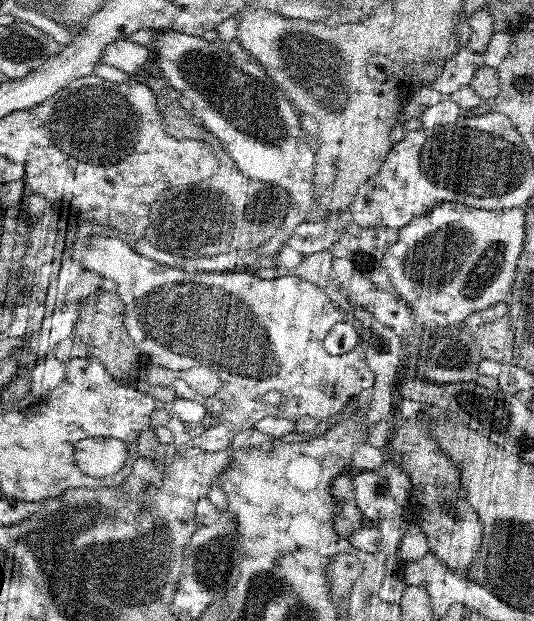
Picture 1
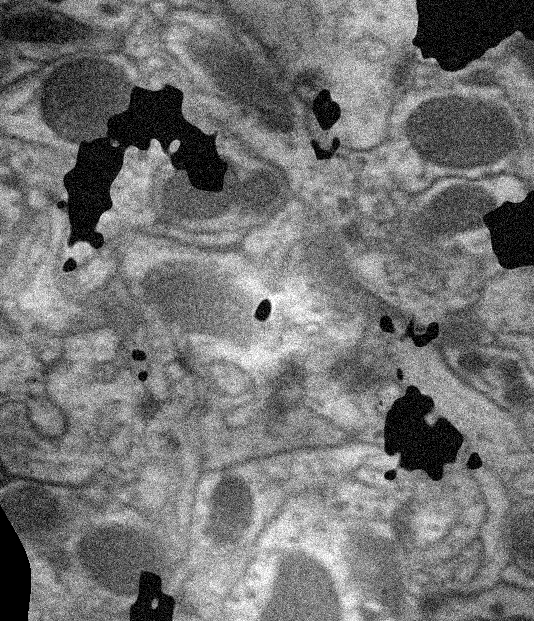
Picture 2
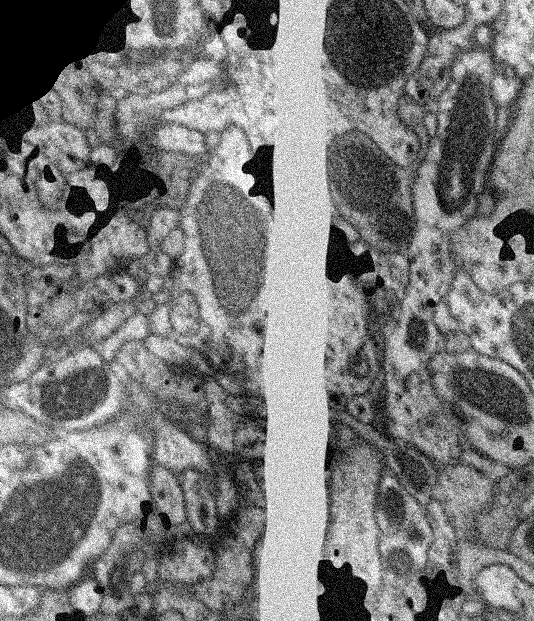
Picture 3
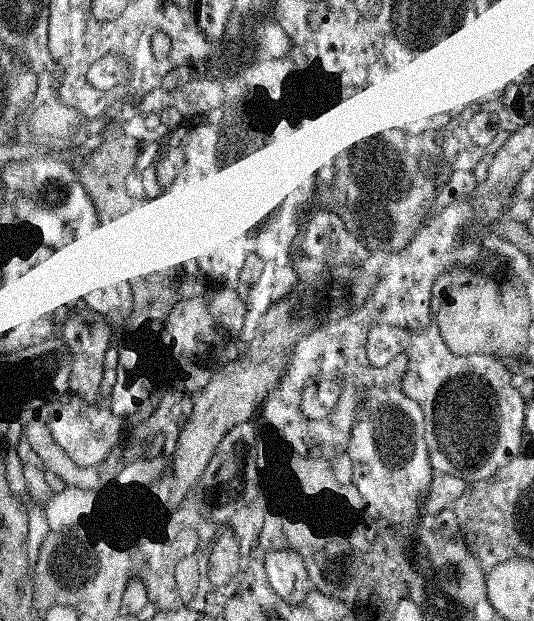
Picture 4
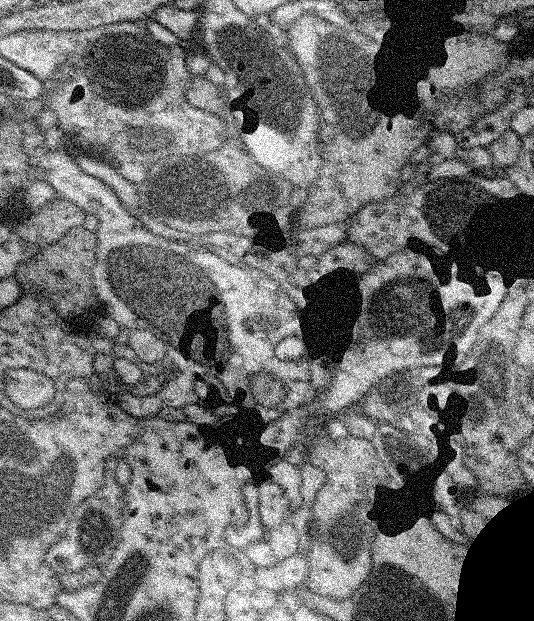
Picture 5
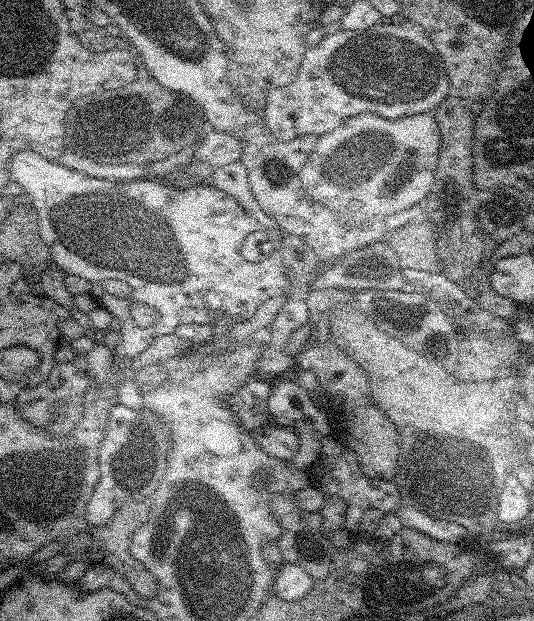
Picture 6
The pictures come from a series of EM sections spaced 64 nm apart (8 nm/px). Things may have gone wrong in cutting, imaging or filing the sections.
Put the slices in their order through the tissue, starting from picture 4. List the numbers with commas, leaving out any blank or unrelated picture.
4, 2, 3, 6, 1, 5

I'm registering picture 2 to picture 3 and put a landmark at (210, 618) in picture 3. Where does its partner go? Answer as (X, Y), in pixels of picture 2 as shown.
(489, 542)

